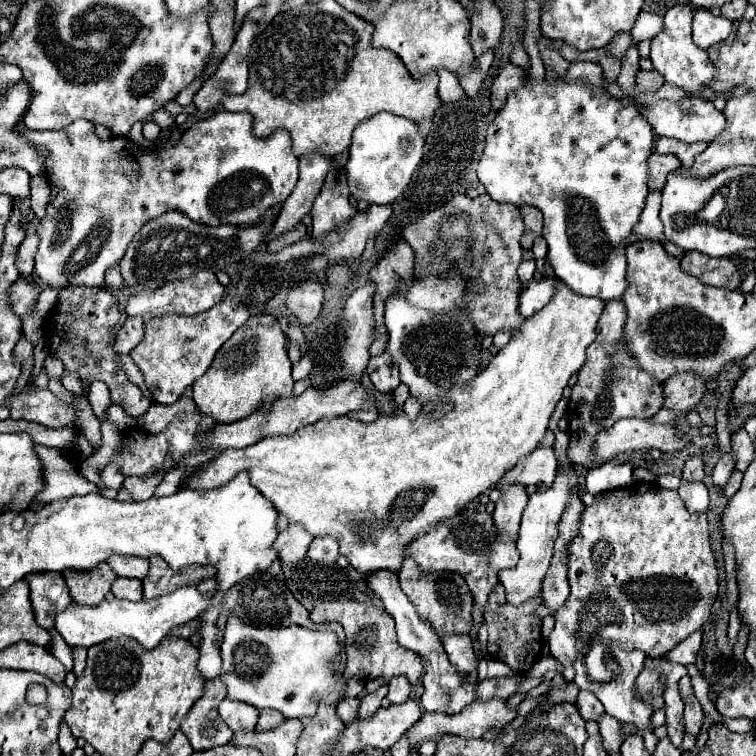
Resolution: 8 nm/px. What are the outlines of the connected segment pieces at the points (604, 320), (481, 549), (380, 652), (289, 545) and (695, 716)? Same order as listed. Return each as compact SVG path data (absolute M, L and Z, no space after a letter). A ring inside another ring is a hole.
M611 299L605 303L601 319L597 323L597 339L589 345L585 367L579 371L579 381L573 387L573 395L569 401L569 459L575 465L583 465L587 469L597 467L593 461L593 439L599 431L611 427L615 421L625 417L653 417L663 405L663 385L653 381L647 375L633 355L625 349L623 341L623 325L625 325L625 305L621 301Z
M463 511L455 519L447 519L445 523L435 527L431 533L425 533L413 539L413 543L405 547L405 553L417 563L417 567L423 573L453 571L463 575L473 593L475 607L481 613L487 603L487 595L499 583L497 573L501 569L515 567L515 563L519 561L513 539L495 527L489 513L477 513L477 511Z
M329 601L329 603L319 603L311 611L311 621L313 623L331 623L337 621L345 629L345 651L347 651L347 667L345 667L345 677L359 677L363 681L383 677L383 679L393 679L397 675L407 675L409 683L417 683L417 679L423 675L423 659L401 647L397 643L395 635L395 621L393 617L387 615L387 611L379 609L377 605L371 603L359 603L359 601Z
M287 525L283 531L279 531L273 549L279 553L279 559L287 565L297 565L307 549L313 537L301 527L301 525Z
M685 675L685 677L679 681L679 689L681 689L683 703L685 703L685 731L691 733L691 735L699 735L701 725L703 725L703 721L705 721L705 715L703 715L701 703L697 701L697 697L695 697L695 693L693 693L691 677L689 677L689 675Z

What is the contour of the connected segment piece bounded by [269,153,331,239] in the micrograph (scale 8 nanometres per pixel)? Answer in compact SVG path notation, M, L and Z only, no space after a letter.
M307 153L299 157L299 181L289 199L283 203L283 209L269 233L269 239L287 233L303 219L303 215L311 211L311 205L317 193L321 191L323 179L329 169L331 169L331 159L325 155Z

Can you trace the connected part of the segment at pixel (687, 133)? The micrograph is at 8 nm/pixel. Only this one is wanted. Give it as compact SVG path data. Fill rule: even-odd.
M687 97L681 101L655 101L655 105L647 105L647 111L643 111L643 117L649 121L653 131L657 135L673 137L683 143L695 143L695 141L713 141L725 127L725 115L713 107L711 101L705 101L701 97Z

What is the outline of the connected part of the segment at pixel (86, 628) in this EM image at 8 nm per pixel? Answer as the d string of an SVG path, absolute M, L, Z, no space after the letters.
M181 587L171 595L157 597L151 601L103 601L101 605L89 607L89 605L79 605L71 603L65 611L61 611L55 617L55 629L63 635L63 639L71 647L91 647L109 639L121 639L129 637L141 643L145 649L153 649L159 645L159 641L177 625L183 625L191 619L197 619L203 609L207 609L211 603L209 597L203 597L197 587Z

